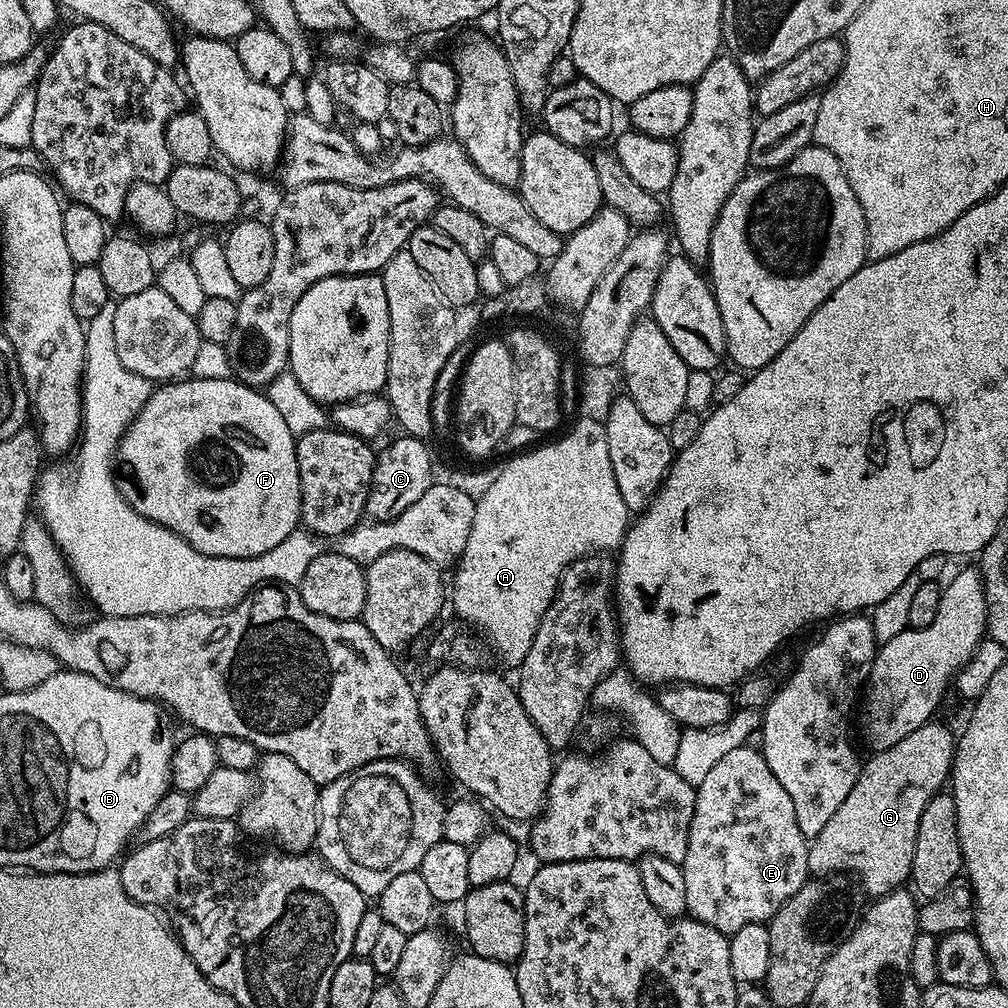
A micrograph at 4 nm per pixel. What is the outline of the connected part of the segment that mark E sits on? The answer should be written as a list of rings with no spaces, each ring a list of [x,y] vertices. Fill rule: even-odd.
[[[745,746],[725,754],[702,782],[695,785],[694,818],[690,818],[690,838],[682,865],[686,878],[687,915],[725,936],[733,936],[742,926],[762,924],[810,879],[808,871],[809,841],[798,830],[794,818],[794,802],[782,782],[774,778],[774,770],[766,766],[759,747]]]

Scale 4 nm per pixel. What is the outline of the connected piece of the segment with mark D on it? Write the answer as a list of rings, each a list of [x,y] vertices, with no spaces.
[[[979,567],[964,568],[952,581],[942,588],[942,602],[938,602],[938,618],[934,618],[934,622],[930,622],[930,626],[925,628],[907,628],[902,634],[898,634],[895,638],[890,638],[890,642],[879,645],[876,650],[876,657],[872,663],[872,669],[866,681],[866,687],[862,692],[862,708],[864,704],[864,713],[859,713],[858,720],[864,723],[864,740],[869,744],[872,752],[881,752],[890,746],[902,742],[902,738],[906,738],[906,734],[914,734],[914,730],[921,728],[923,724],[929,723],[933,719],[932,716],[936,712],[936,707],[940,704],[940,699],[944,696],[944,691],[949,691],[950,685],[956,679],[956,673],[967,664],[969,658],[976,653],[976,648],[980,645],[981,640],[985,639],[986,629],[988,627],[988,611],[986,610],[986,598],[984,597],[984,583],[980,577]]]

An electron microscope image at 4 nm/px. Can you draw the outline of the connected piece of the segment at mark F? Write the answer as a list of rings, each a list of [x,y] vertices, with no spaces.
[[[180,378],[175,382],[164,382],[153,391],[152,397],[142,406],[142,410],[128,424],[120,444],[116,447],[114,457],[114,475],[116,488],[122,498],[138,514],[145,516],[150,522],[169,528],[178,534],[194,550],[207,556],[221,556],[222,558],[254,558],[266,556],[278,542],[284,541],[291,532],[297,531],[300,524],[300,507],[302,506],[302,490],[300,489],[300,475],[298,474],[298,458],[296,457],[296,437],[290,426],[286,426],[286,418],[278,414],[274,402],[263,391],[242,384],[235,378],[221,378],[219,380],[197,380],[195,378]]]

